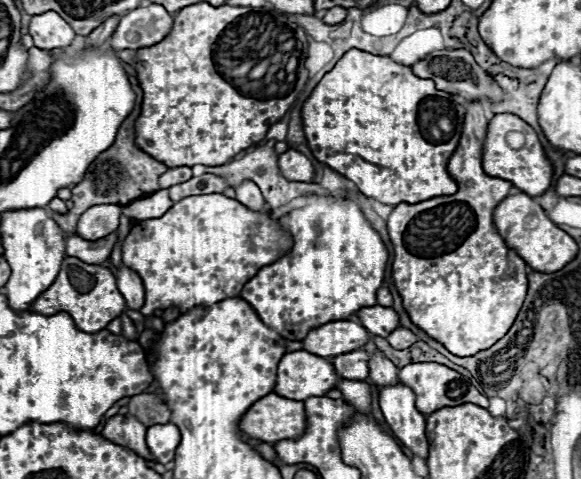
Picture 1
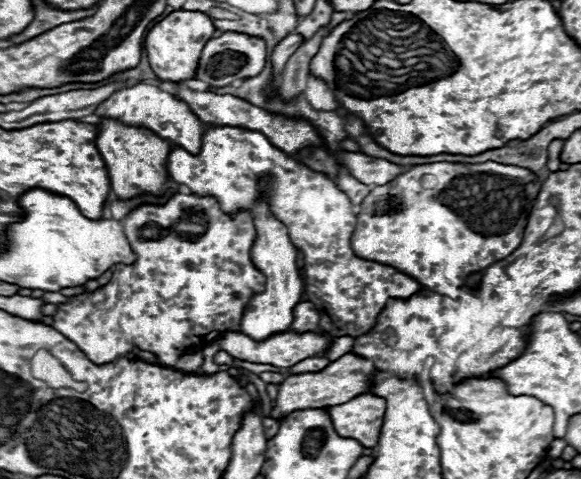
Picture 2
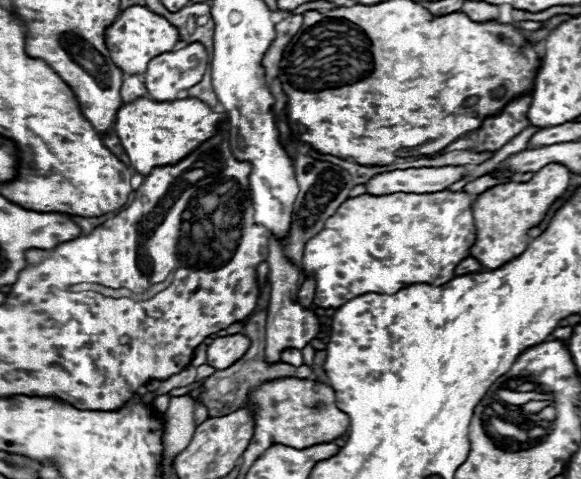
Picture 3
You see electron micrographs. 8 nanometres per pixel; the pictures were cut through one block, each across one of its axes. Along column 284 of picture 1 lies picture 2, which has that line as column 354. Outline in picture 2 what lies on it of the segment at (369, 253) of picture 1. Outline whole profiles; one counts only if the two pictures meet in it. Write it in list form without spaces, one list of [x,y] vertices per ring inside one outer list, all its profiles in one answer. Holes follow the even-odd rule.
[[[212,126],[202,136],[200,154],[192,156],[184,148],[172,146],[168,156],[168,174],[174,182],[190,188],[198,196],[214,196],[220,208],[234,216],[238,210],[252,212],[260,198],[260,178],[272,176],[264,198],[276,220],[286,224],[296,248],[304,254],[304,298],[320,312],[320,328],[332,336],[358,338],[368,334],[390,298],[410,298],[420,292],[420,284],[392,266],[358,258],[350,246],[356,228],[356,214],[348,196],[322,172],[314,172],[302,162],[286,156],[272,146],[260,132]]]

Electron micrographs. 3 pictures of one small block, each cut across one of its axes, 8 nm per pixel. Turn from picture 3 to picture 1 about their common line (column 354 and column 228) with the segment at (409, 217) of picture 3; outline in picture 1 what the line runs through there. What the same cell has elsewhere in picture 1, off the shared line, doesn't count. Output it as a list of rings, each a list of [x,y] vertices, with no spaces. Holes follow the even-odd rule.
[[[202,194],[176,202],[162,218],[134,222],[122,246],[122,260],[140,274],[146,288],[146,302],[140,312],[152,316],[156,308],[178,306],[180,312],[186,312],[196,306],[212,306],[226,298],[240,296],[242,286],[256,276],[260,268],[276,262],[288,248],[292,248],[292,234],[280,228],[268,204],[264,204],[262,210],[250,210],[224,194]]]

